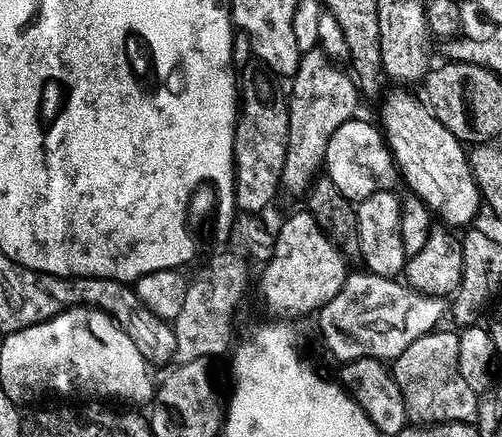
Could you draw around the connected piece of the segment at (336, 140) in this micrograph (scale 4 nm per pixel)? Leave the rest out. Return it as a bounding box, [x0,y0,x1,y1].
[324,116,399,202]

